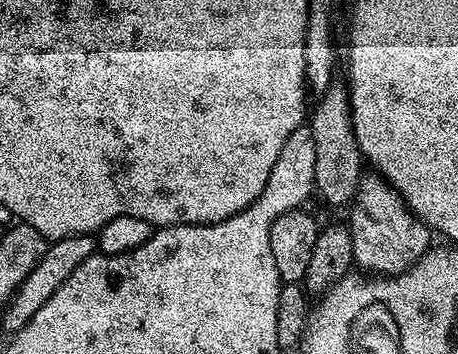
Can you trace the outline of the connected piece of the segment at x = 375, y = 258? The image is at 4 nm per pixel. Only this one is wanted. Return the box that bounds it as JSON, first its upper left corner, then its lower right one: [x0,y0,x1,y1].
[350,175,430,274]

